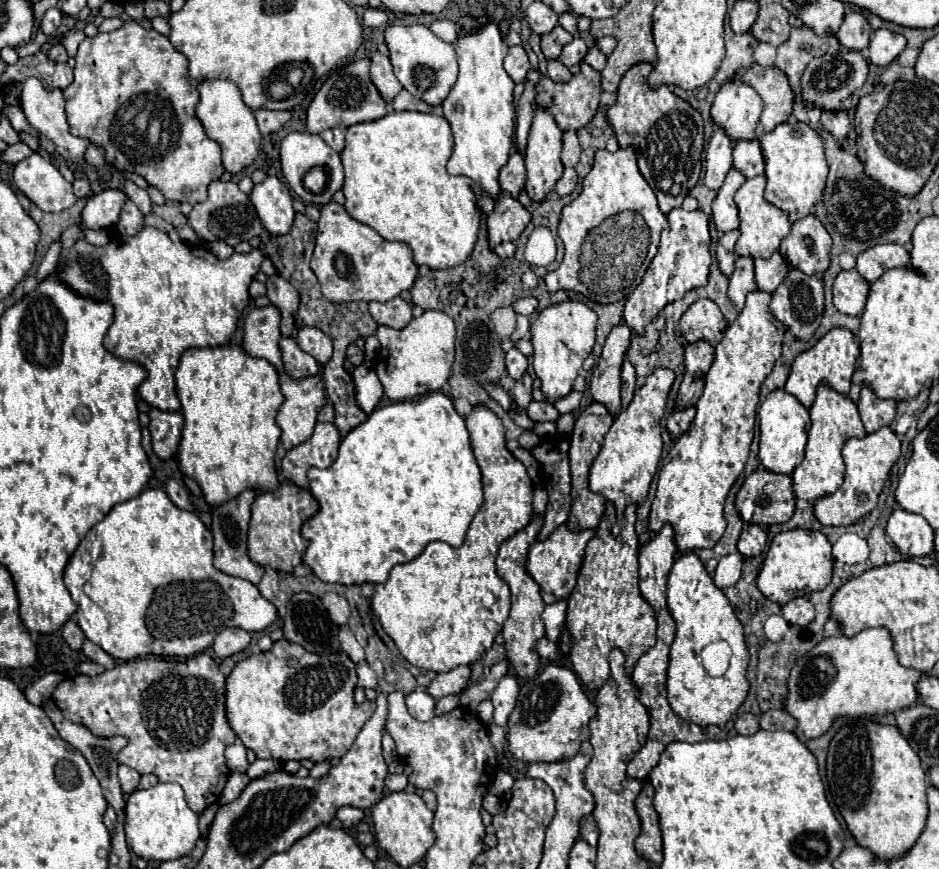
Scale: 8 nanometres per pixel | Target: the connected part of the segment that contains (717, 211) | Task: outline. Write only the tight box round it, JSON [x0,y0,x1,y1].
[713,168,745,232]

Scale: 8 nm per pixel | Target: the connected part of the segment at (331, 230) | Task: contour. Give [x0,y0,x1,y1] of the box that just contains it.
[311,200,417,302]

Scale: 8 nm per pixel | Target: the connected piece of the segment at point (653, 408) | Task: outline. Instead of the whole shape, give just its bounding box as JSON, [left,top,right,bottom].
[589,368,675,514]

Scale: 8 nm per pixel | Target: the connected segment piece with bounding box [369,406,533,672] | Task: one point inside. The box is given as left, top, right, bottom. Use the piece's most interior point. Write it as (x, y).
(443, 609)

